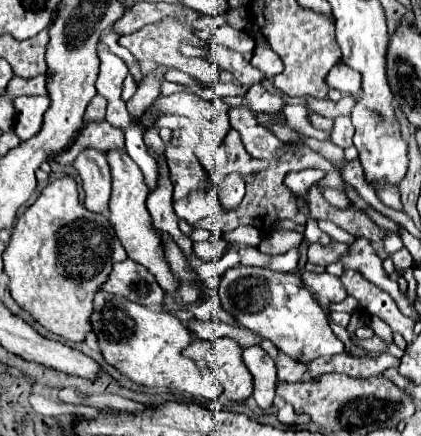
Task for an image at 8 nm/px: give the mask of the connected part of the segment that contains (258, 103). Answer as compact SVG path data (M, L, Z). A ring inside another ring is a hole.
M253 85L249 87L249 91L245 95L238 96L217 96L231 105L231 107L247 107L249 111L257 113L257 111L265 111L265 113L279 113L281 115L281 107L283 107L283 99L277 95L267 93L261 85Z

